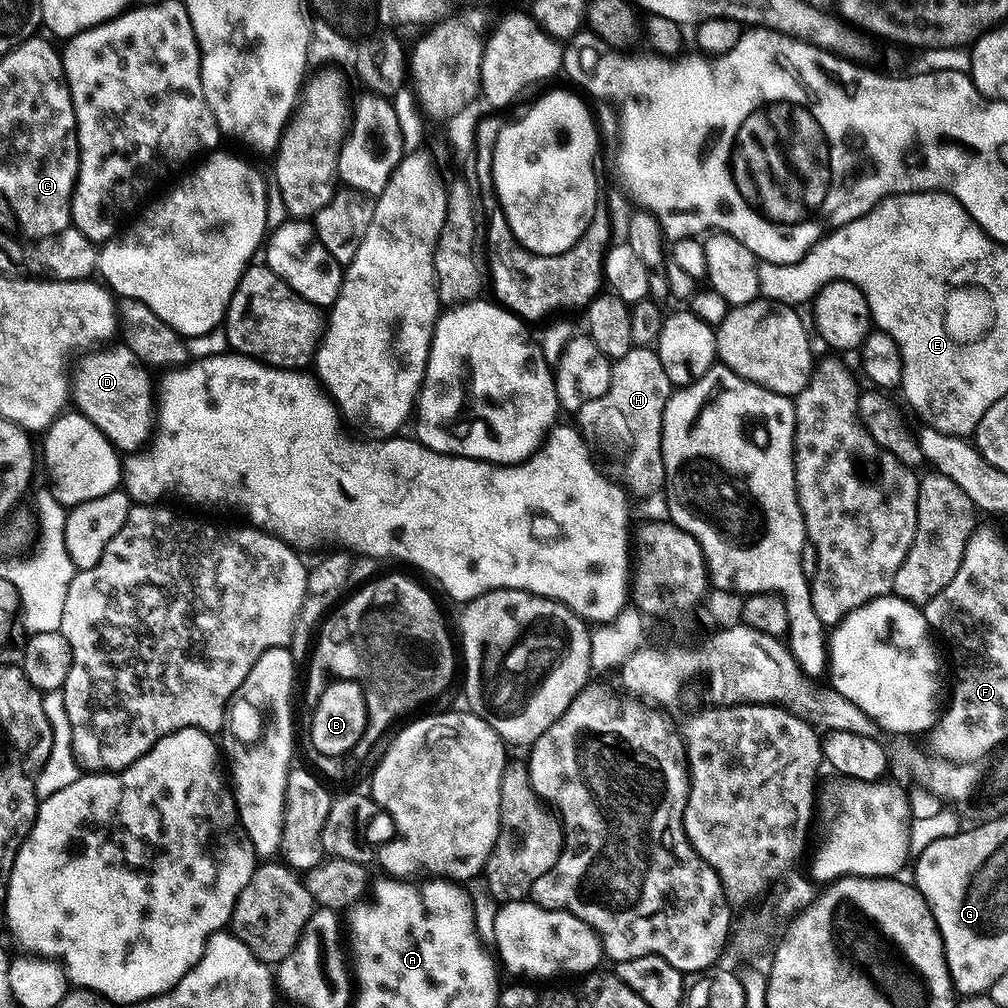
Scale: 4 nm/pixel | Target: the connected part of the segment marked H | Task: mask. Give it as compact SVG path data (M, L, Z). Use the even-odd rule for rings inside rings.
M633 346L622 358L612 361L610 390L602 398L586 402L575 413L574 420L584 444L594 453L603 471L633 497L652 496L664 487L660 435L664 429L664 407L673 391L659 354L651 347Z

